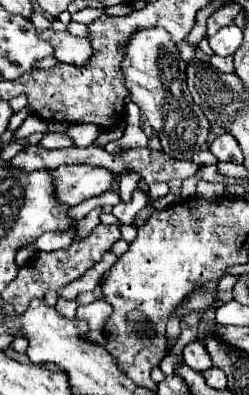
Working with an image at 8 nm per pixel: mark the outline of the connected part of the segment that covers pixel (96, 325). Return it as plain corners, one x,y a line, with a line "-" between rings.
95,300
95,302
91,302
91,304
81,304
79,308
77,308
77,318
81,318
81,320
87,320
87,324
89,324
89,340
91,342
97,342
97,344
105,344
105,338
103,338
103,326
105,326
105,322
109,320
109,316
111,316
111,312
113,312
113,308
111,308
111,304
107,304
107,302
103,302
103,300

